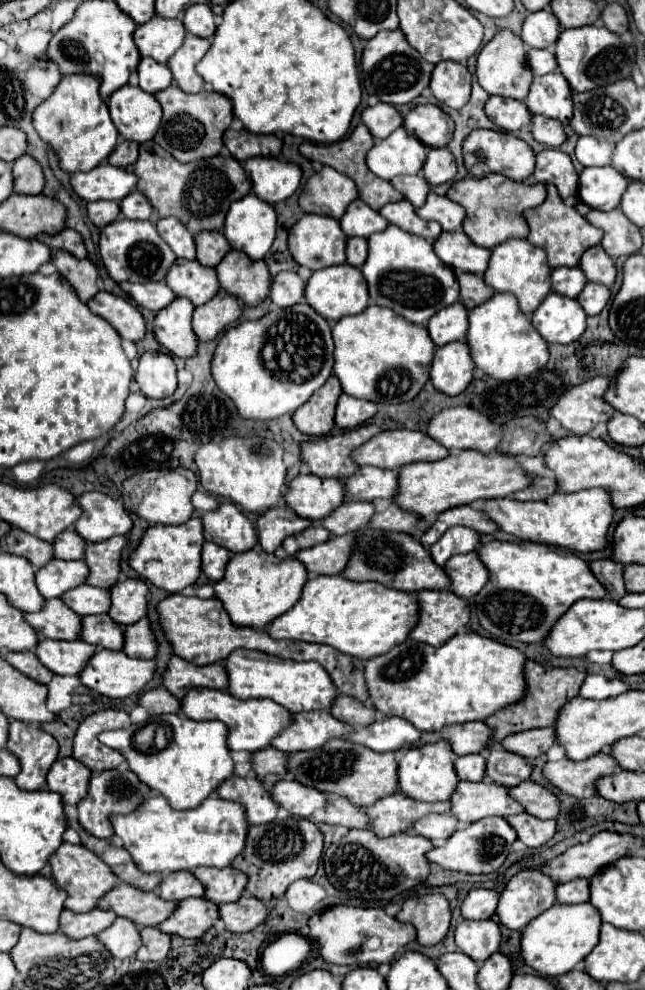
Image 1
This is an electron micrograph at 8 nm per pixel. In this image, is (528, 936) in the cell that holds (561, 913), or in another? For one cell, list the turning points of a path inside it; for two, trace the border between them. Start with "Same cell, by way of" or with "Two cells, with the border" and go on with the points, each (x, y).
Same cell, by way of (558, 929)

